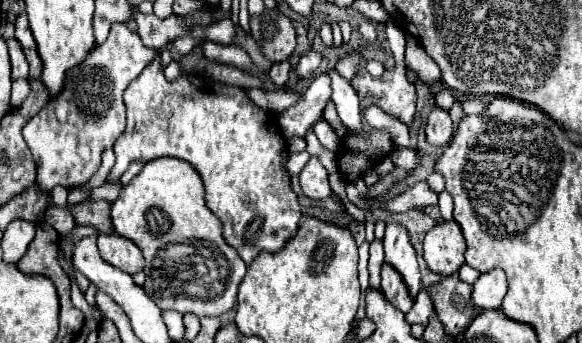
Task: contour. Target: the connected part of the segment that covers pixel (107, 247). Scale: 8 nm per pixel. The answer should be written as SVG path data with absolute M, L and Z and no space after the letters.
M99 234L97 236L97 248L99 248L101 258L107 264L111 264L111 266L115 266L127 274L137 274L143 270L141 250L137 250L137 246L123 236Z

